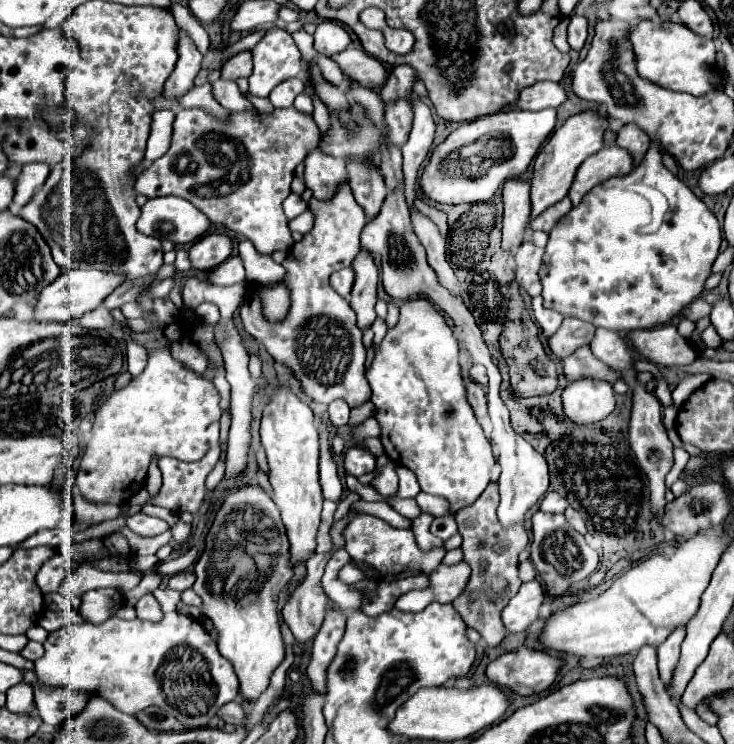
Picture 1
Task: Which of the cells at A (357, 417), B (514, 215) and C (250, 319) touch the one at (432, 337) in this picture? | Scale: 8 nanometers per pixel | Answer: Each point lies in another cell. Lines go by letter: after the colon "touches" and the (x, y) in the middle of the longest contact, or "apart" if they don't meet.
A: touches (374, 407)
B: apart
C: touches (368, 384)

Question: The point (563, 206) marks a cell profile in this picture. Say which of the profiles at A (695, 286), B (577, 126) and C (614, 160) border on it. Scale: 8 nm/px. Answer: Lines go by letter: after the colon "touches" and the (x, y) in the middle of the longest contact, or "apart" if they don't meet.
A: touches (559, 218)
B: touches (549, 207)
C: touches (570, 201)

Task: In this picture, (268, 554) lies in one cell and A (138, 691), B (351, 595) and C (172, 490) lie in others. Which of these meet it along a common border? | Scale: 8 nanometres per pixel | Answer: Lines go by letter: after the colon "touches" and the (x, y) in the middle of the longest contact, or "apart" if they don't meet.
A: touches (231, 665)
B: apart
C: apart

